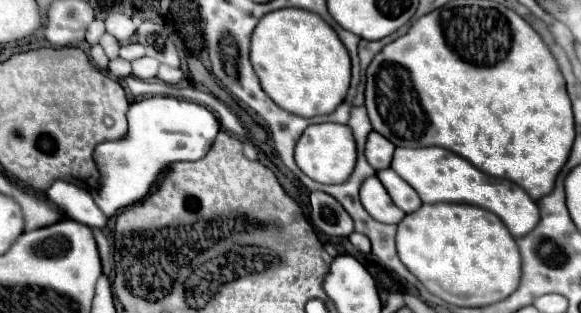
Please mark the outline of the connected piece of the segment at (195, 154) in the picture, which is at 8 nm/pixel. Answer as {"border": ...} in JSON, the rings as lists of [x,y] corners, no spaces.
{"border":[[[167,96],[133,102],[127,118],[127,136],[121,140],[101,142],[93,154],[95,164],[101,172],[101,188],[93,194],[95,202],[99,204],[99,208],[103,208],[103,212],[107,212],[107,216],[113,216],[117,210],[145,198],[157,176],[169,164],[177,160],[203,158],[209,152],[217,132],[221,130],[217,118],[205,106]]]}

